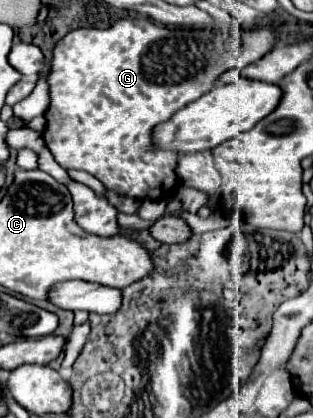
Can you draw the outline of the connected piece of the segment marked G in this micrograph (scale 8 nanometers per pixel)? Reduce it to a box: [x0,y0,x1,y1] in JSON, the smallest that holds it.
[42,18,282,200]

